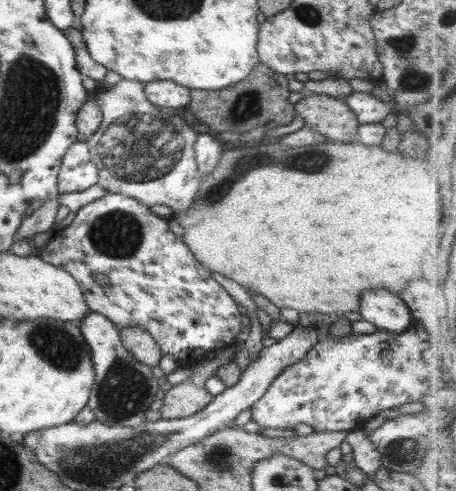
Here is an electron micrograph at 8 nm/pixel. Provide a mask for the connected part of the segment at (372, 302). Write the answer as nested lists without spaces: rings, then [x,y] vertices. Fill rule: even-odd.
[[[387,290],[361,292],[358,313],[376,329],[399,334],[412,323],[411,313],[398,296]]]

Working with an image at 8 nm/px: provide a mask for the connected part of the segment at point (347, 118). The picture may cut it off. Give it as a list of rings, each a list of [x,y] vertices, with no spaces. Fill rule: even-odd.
[[[308,93],[307,97],[297,101],[295,111],[303,118],[305,127],[327,137],[327,141],[345,144],[357,140],[358,122],[355,113],[339,98]]]

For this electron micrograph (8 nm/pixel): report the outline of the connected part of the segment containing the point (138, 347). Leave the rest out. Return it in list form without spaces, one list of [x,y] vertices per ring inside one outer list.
[[[135,326],[118,330],[121,344],[133,355],[137,362],[145,366],[157,366],[161,356],[159,345],[147,334],[145,330]]]

